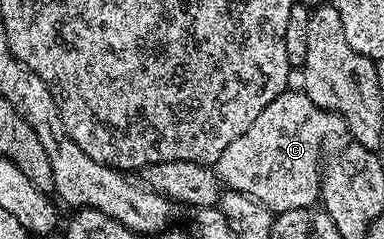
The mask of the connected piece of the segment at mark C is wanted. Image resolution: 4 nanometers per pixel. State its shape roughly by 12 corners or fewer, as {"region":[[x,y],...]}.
{"region":[[286,89],[215,163],[274,214],[321,196],[339,127]]}

